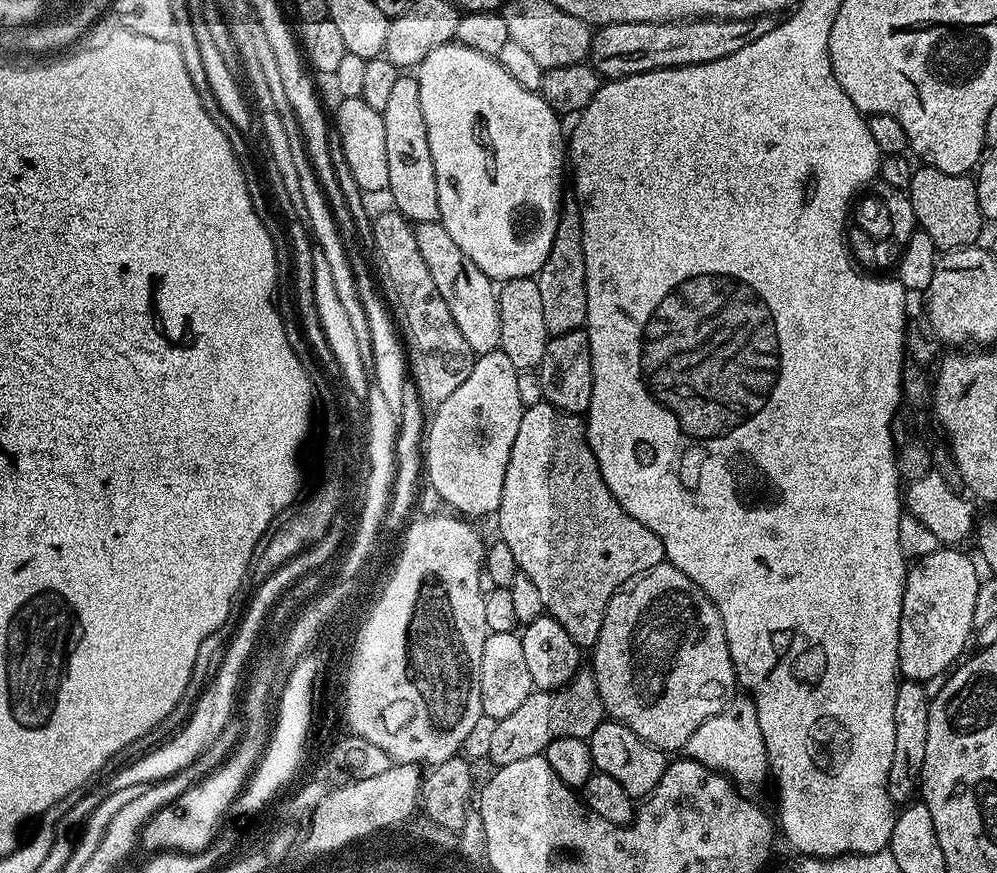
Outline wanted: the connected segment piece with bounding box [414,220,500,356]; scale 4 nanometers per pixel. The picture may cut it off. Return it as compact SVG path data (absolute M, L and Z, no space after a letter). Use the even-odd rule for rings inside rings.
M422 220L415 225L418 250L422 250L422 258L426 262L426 270L430 270L430 278L434 278L434 286L438 286L438 294L446 301L447 308L462 330L462 338L470 350L477 356L484 356L487 352L494 352L500 346L500 323L498 322L498 292L494 282L454 243L454 238L446 234L443 224L439 220Z

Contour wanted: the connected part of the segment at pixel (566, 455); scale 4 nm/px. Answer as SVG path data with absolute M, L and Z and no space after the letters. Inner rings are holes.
M547 402L529 404L524 409L518 435L514 438L514 450L510 450L506 482L502 482L502 498L494 513L495 520L500 527L499 539L510 546L514 562L518 562L520 571L534 582L534 590L542 594L545 613L562 622L566 634L574 638L581 650L591 649L596 643L612 595L646 570L665 563L662 538L658 538L650 526L642 526L638 518L630 518L630 514L618 506L618 498L610 494L588 444L585 421Z

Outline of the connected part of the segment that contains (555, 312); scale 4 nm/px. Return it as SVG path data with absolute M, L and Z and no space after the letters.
M568 198L563 201L550 254L535 279L542 294L542 311L549 337L583 329L586 324L586 262L582 250L580 206L575 199Z

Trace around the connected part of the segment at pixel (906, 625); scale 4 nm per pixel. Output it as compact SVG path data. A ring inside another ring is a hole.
M959 547L938 548L937 552L926 553L916 565L911 565L904 580L898 658L900 676L906 680L929 682L935 676L943 677L965 655L964 647L974 636L972 623L981 573L976 573L975 562L966 553L959 552Z

